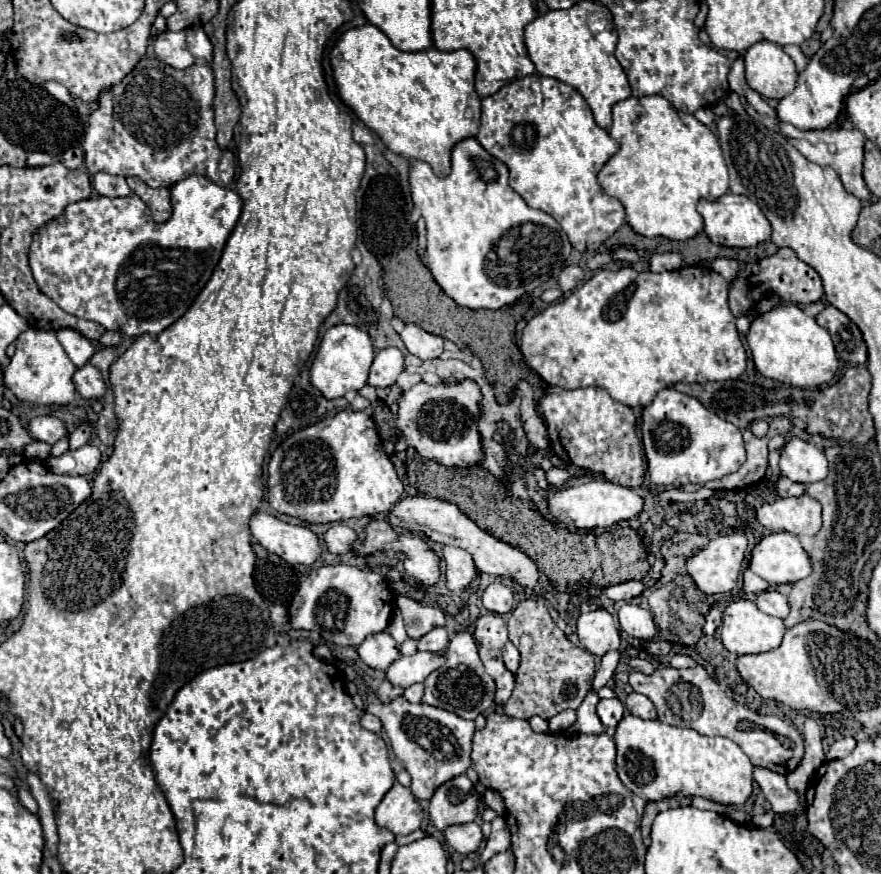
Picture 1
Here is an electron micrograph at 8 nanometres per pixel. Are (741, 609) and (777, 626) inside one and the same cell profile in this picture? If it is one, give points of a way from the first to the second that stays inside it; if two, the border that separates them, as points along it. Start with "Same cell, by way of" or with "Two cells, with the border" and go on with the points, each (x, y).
Same cell, by way of (754, 628)

